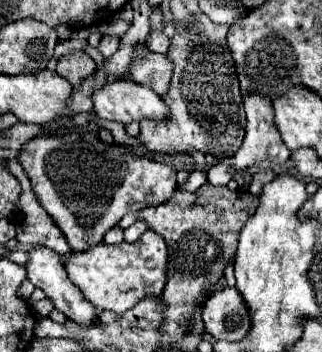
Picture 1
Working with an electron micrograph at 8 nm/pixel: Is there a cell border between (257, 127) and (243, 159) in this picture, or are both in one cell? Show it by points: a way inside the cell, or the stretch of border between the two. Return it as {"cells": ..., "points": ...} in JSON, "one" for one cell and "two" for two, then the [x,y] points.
{"cells":"one","points":[[252,143]]}

